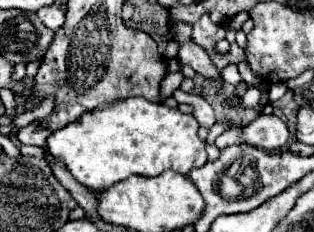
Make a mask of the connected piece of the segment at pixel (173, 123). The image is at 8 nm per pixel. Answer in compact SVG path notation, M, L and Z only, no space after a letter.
M124 98L108 106L96 108L88 114L82 114L76 122L52 132L46 146L54 158L66 162L70 174L90 190L106 190L116 182L126 180L132 174L138 176L158 176L164 170L174 170L188 176L190 170L204 166L208 162L204 142L198 138L198 120L192 114L184 114L178 108L168 108L164 104L148 102L146 98Z

